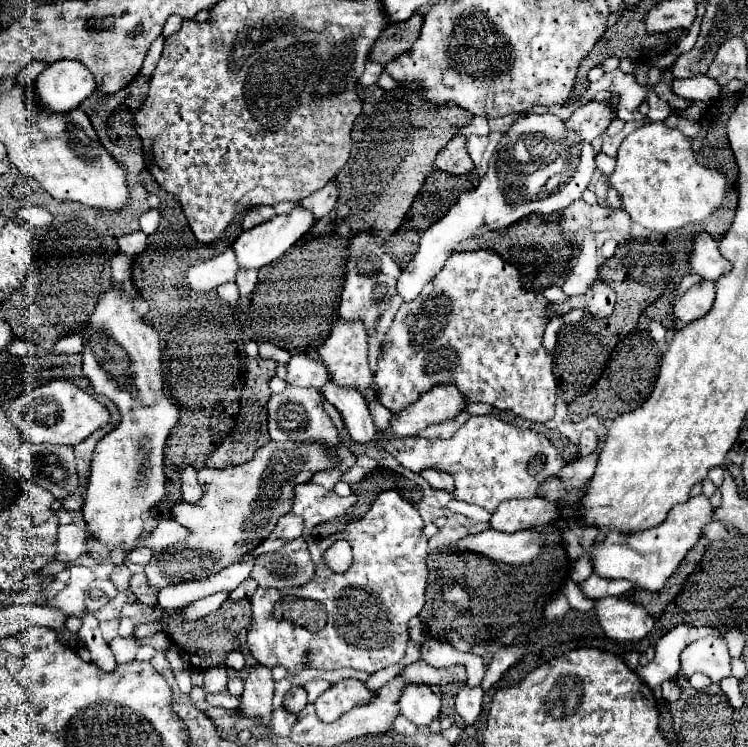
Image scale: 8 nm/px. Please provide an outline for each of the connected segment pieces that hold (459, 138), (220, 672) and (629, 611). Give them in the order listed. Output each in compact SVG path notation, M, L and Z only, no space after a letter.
M457 133L443 151L439 151L437 159L435 159L435 171L443 171L449 177L461 177L461 175L469 175L471 171L475 171L473 161L469 159L467 153L467 137Z
M217 665L205 671L203 689L209 693L219 693L227 689L227 665Z
M609 597L599 599L597 603L597 617L605 631L605 635L613 641L621 643L633 643L645 639L653 627L653 617L637 603Z

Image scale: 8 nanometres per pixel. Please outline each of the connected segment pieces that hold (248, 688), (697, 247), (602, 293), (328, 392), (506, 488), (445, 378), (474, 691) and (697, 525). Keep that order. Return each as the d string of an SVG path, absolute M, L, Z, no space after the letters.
M259 665L245 679L239 715L245 719L269 719L273 713L273 677L271 669Z
M697 233L693 237L689 267L693 273L709 281L717 281L721 275L727 275L731 271L731 263L723 259L723 255L719 253L719 243L709 233Z
M595 281L589 291L585 295L577 295L577 297L571 297L567 303L553 303L551 311L549 311L549 317L555 317L555 315L561 315L561 313L567 313L575 307L579 309L587 309L589 313L595 313L597 317L609 317L615 303L609 303L613 299L613 291L605 287L605 283L601 281Z
M329 379L329 383L325 383L325 387L321 387L321 393L331 405L335 405L341 411L347 431L353 441L357 441L357 443L375 441L375 425L373 425L373 417L369 413L369 405L357 389L337 387L337 383L333 383L333 379Z
M493 415L471 417L467 423L461 425L461 429L451 439L445 439L445 441L443 439L423 439L419 436L401 440L402 443L399 443L397 439L387 441L385 449L403 467L411 469L413 473L421 473L425 469L439 469L439 471L449 473L455 479L455 499L475 503L475 505L487 509L489 513L493 513L501 501L515 499L515 497L527 497L527 499L535 497L537 485L551 475L559 475L561 469L567 465L567 461L559 455L559 451L547 439L543 439L541 435L537 435L533 431L521 431Z
M479 249L479 251L461 251L461 253L453 253L445 267L423 287L423 291L419 293L419 297L415 301L403 303L389 327L389 331L385 333L385 341L383 341L383 349L381 349L381 357L377 361L377 369L375 369L375 393L377 399L383 407L387 407L389 411L397 413L401 409L405 409L407 405L415 403L419 399L421 393L429 391L431 387L437 385L455 385L463 395L467 403L489 403L495 409L503 409L503 411L513 411L515 415L529 419L529 421L537 421L537 423L545 423L551 421L555 417L555 399L557 399L557 379L553 373L553 351L549 353L543 347L543 333L545 327L549 323L549 317L545 315L545 311L549 311L549 301L543 297L543 291L535 291L535 289L525 289L521 285L521 273L517 267L513 267L511 263L507 263L499 253L491 251L491 249Z
M465 685L455 697L455 711L469 725L479 717L481 705L483 705L483 689L481 687L467 687Z
M697 495L669 511L665 523L635 533L609 533L593 553L593 573L603 579L627 579L641 589L659 591L665 581L675 573L687 551L701 537L701 529L711 521L711 503L705 495Z

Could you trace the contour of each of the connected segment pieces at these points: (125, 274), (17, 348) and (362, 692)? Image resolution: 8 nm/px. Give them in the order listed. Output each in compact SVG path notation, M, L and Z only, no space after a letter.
M123 255L113 257L111 271L113 271L113 281L117 281L117 283L129 279L131 277L131 263L129 263L129 259L123 257Z
M15 339L7 351L11 355L19 355L19 357L31 357L31 355L41 355L41 347L35 345L35 343L27 343L27 341L21 341L21 339Z
M343 679L323 691L315 701L317 717L325 723L341 717L343 713L351 711L353 707L361 707L373 699L375 691L367 689L363 681L357 679Z

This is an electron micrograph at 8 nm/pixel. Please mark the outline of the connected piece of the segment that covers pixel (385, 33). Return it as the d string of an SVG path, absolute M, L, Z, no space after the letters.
M417 13L403 23L389 23L381 31L381 37L375 41L369 59L373 63L385 65L397 55L403 55L405 51L409 51L409 47L413 47L413 43L419 37L421 23L423 23L423 17Z

